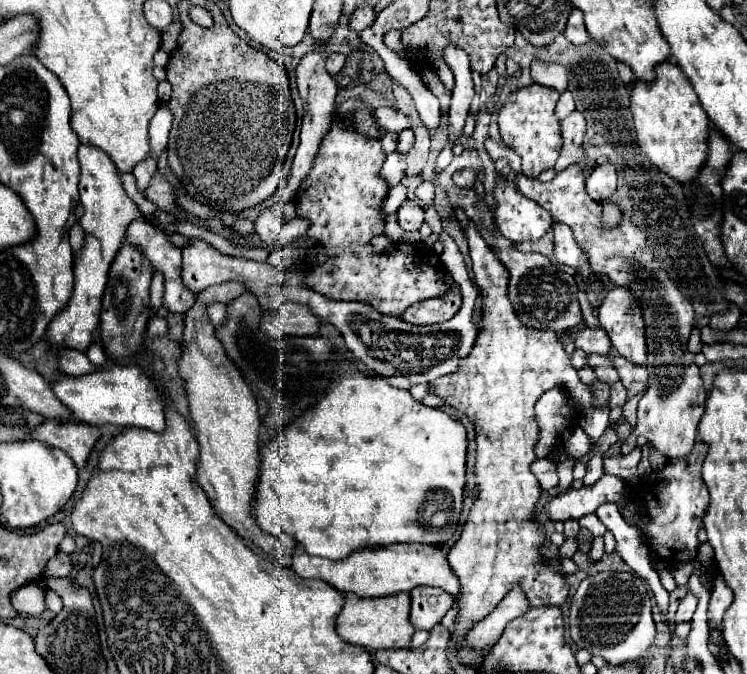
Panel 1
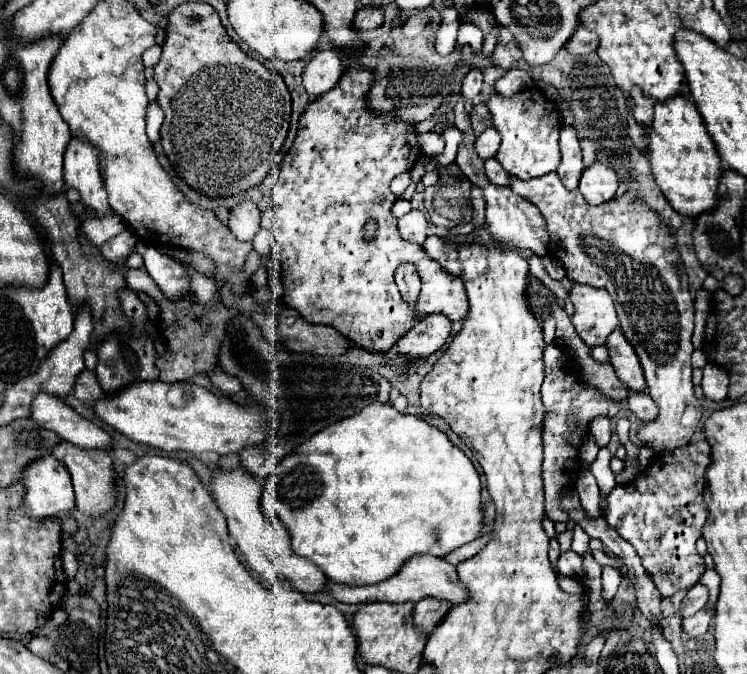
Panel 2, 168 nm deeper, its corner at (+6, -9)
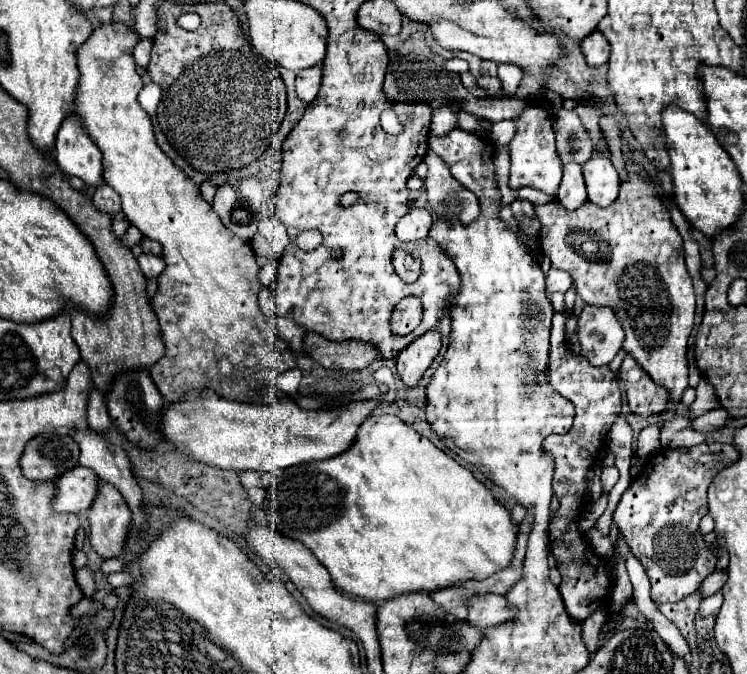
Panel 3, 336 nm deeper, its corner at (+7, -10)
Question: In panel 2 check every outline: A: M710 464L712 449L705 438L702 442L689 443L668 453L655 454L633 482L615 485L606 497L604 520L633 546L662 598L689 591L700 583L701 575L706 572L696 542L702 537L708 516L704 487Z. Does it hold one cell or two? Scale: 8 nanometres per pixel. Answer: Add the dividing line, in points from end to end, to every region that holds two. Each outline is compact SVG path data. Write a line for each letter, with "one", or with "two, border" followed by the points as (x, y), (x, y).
A: one

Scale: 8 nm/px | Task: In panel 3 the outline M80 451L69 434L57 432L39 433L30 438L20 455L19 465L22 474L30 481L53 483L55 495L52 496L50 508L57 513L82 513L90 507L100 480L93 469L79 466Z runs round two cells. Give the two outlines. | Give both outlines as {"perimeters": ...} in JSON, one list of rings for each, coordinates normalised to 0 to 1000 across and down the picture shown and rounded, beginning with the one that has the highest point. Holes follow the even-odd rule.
{"perimeters":[[[[52,642],[35,656],[25,690],[40,714],[66,715],[79,702],[106,691],[106,677],[92,644]]],[[[112,691],[84,699],[67,715],[74,724],[67,754],[76,761],[110,761],[120,752],[134,712],[124,696]]]]}

